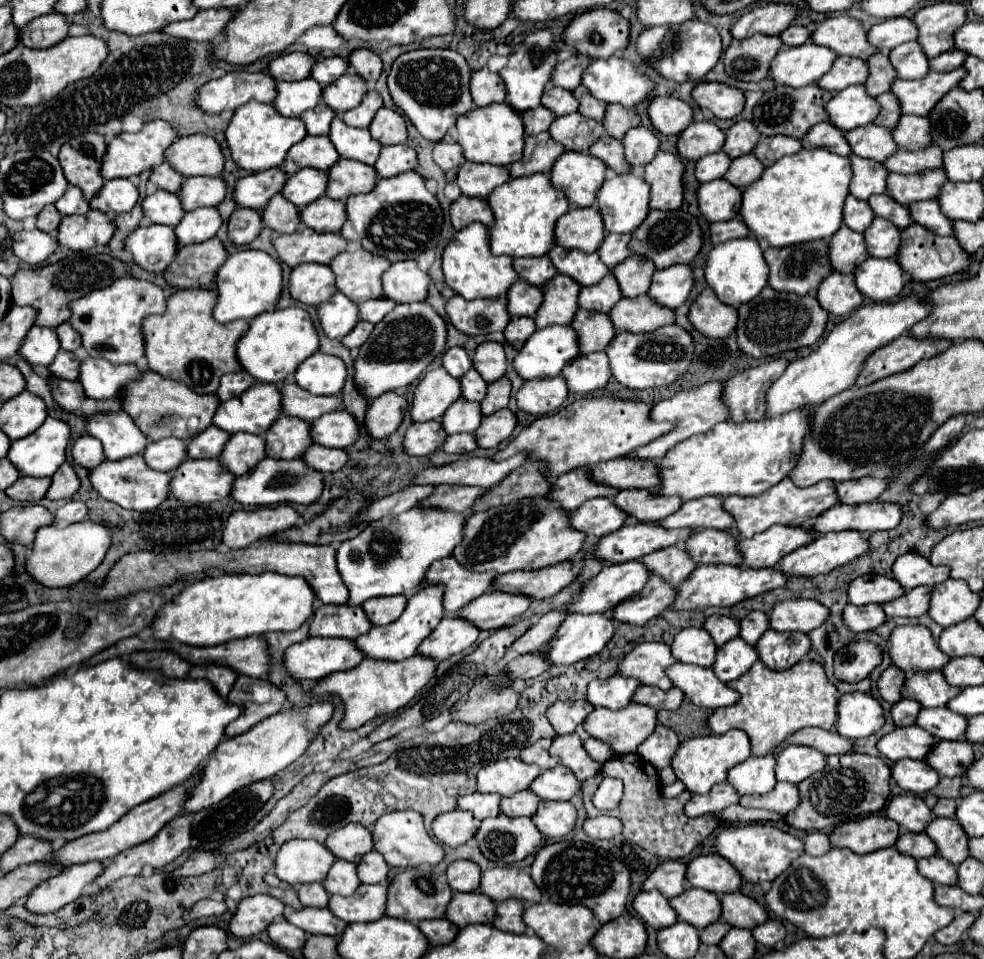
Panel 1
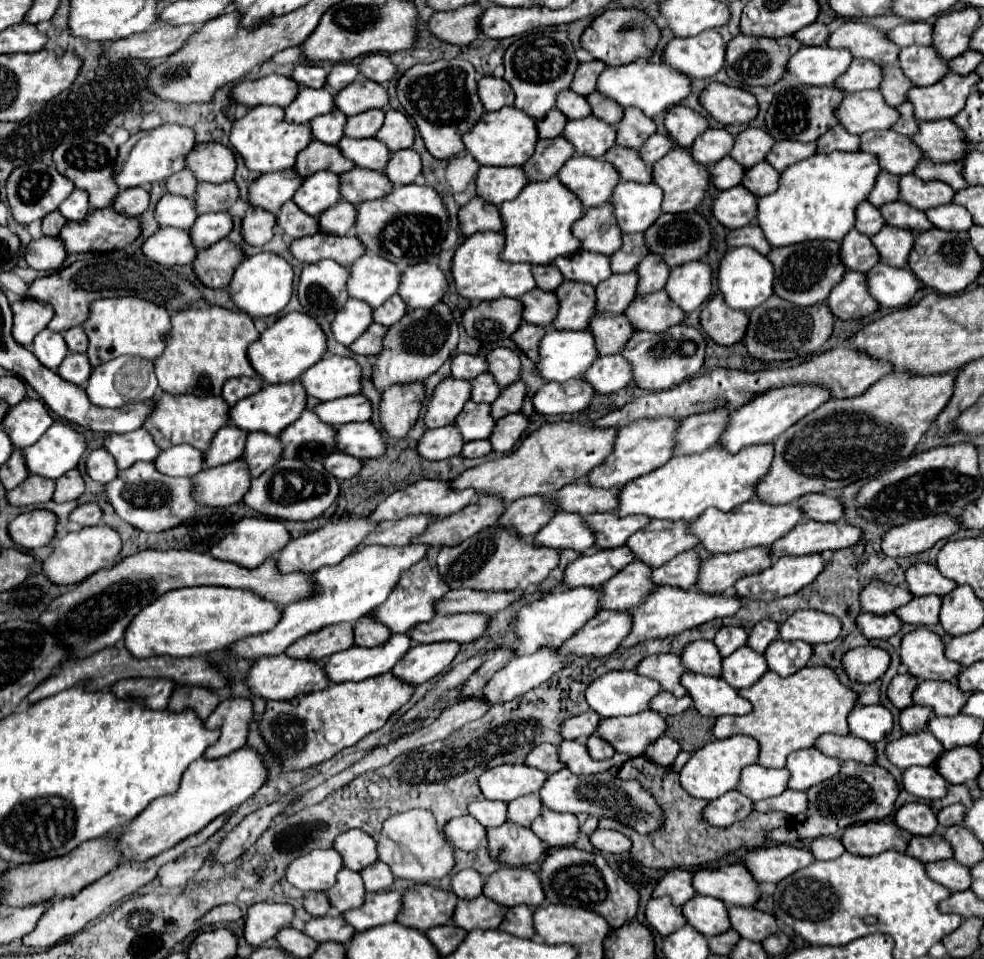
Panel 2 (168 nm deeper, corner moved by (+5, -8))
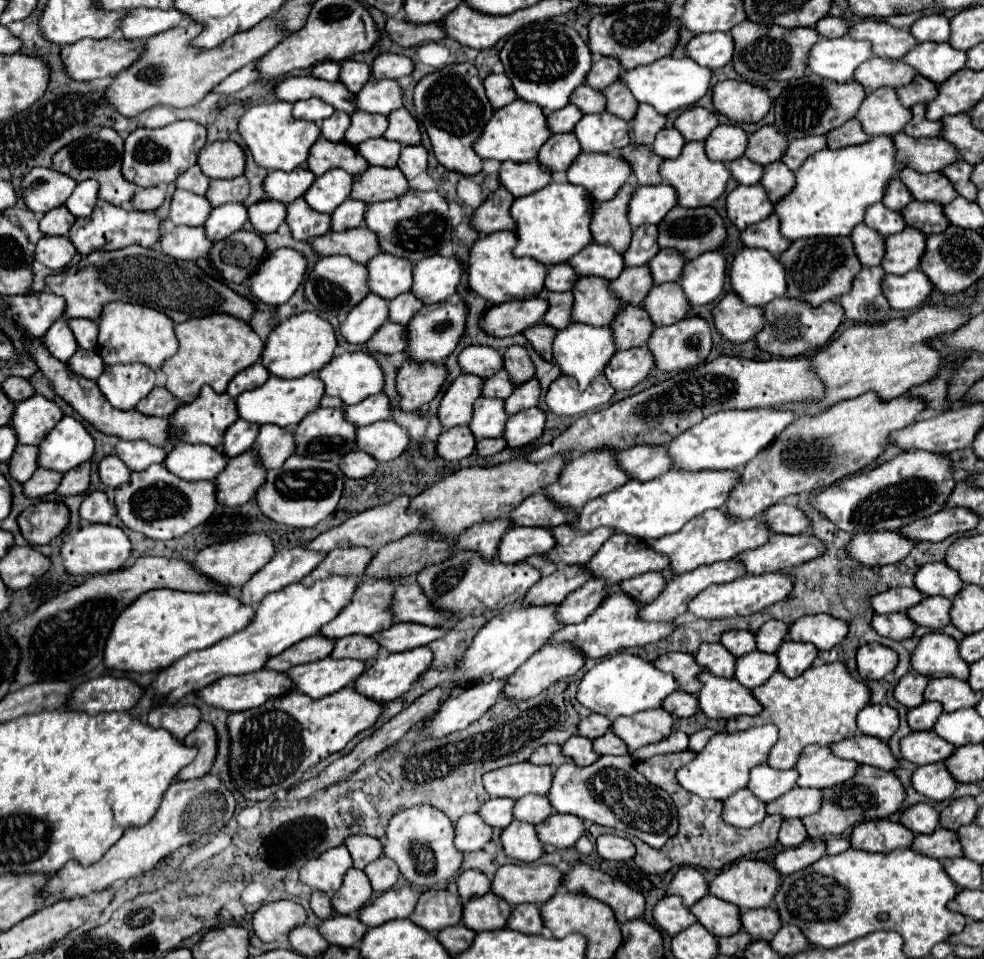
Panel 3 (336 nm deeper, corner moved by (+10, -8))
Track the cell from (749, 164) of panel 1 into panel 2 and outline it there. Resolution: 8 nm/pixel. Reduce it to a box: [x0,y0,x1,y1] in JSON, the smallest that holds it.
[743,162,779,196]

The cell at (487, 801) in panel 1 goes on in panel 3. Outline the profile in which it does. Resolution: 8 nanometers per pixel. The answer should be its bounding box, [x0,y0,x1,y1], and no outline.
[478,798,514,828]

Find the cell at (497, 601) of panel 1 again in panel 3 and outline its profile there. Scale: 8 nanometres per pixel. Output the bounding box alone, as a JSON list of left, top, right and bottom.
[374,622,450,652]

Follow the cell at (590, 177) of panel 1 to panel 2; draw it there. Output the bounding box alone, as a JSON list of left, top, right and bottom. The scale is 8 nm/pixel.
[559,156,621,208]

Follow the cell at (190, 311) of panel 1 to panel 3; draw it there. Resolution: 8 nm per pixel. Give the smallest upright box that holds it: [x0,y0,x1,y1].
[162,314,264,402]

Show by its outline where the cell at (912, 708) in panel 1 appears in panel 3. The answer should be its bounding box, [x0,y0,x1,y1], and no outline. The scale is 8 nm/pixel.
[906,702,942,730]

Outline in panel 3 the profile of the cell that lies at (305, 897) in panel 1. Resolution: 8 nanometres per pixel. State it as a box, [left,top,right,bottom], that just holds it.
[310,892,332,920]

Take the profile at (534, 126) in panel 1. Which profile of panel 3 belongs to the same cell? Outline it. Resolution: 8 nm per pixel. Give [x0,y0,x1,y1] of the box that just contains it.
[546,104,584,134]

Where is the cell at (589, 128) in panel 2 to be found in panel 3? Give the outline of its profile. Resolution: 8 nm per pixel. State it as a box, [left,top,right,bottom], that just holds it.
[574,112,630,154]

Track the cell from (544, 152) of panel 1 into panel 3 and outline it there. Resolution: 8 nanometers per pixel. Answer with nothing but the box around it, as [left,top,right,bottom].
[538,132,582,174]

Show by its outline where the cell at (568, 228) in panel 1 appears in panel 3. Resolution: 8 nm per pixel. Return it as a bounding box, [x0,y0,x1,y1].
[590,182,636,254]

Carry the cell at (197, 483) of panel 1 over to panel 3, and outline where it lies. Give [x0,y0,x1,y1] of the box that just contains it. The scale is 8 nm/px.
[214,450,266,506]

